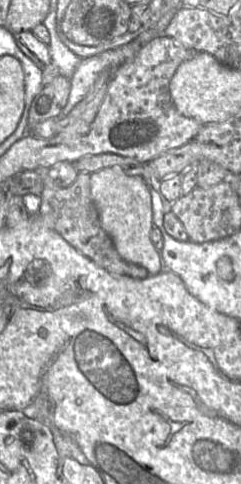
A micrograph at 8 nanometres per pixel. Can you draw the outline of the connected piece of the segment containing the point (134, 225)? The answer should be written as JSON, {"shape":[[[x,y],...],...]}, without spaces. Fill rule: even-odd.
{"shape":[[[112,166],[91,174],[90,189],[101,226],[112,239],[121,258],[144,267],[149,275],[163,271],[161,254],[150,238],[154,228],[152,186],[143,177],[129,175],[121,167]]]}

